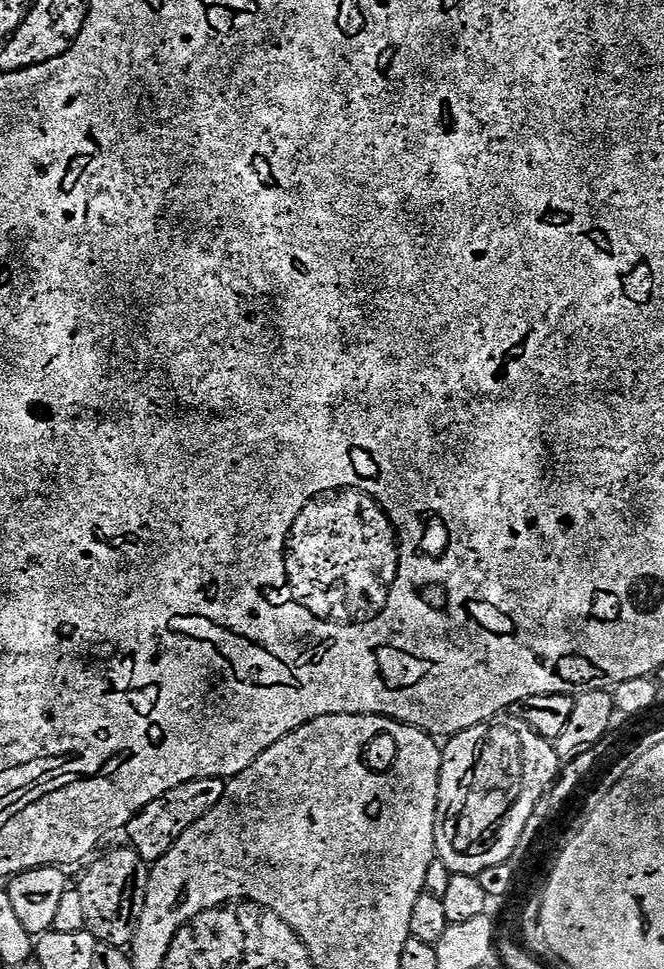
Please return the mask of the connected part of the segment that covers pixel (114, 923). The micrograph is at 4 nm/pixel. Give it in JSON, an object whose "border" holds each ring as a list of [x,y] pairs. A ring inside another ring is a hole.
{"border":[[[120,846],[115,850],[108,850],[101,860],[93,859],[88,873],[81,878],[78,891],[82,894],[82,903],[86,913],[86,930],[94,934],[94,938],[101,944],[109,944],[115,948],[127,949],[132,939],[136,937],[136,927],[142,918],[144,899],[148,893],[149,865],[130,846]]]}

